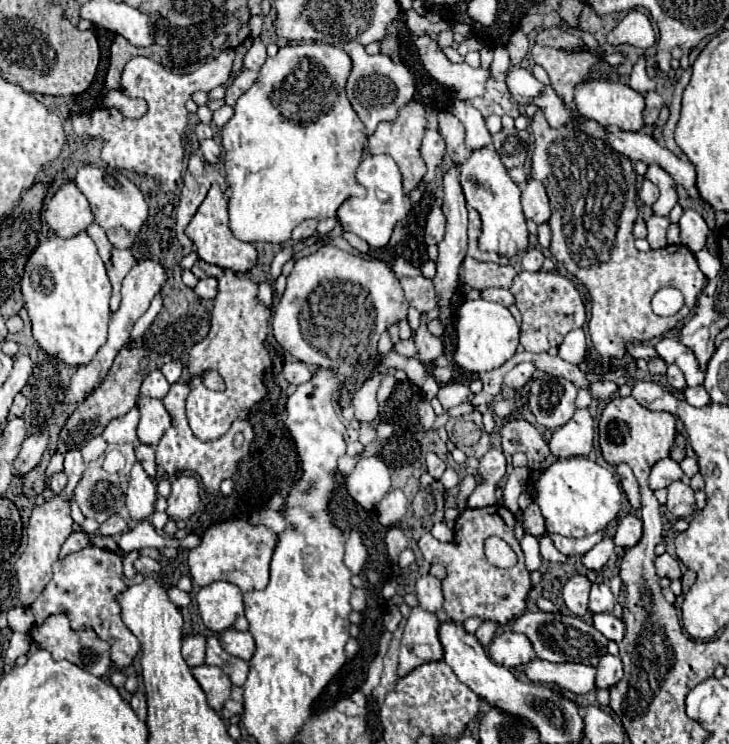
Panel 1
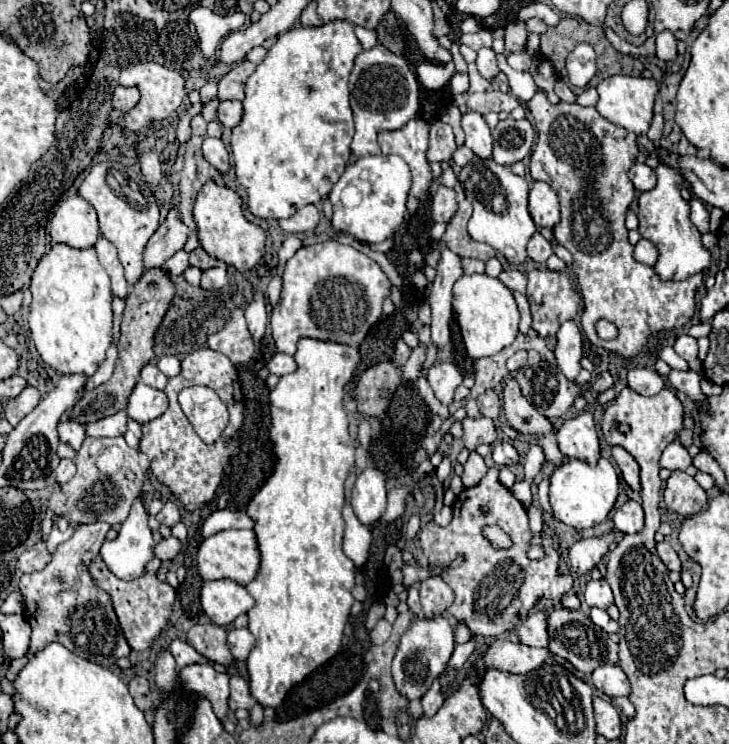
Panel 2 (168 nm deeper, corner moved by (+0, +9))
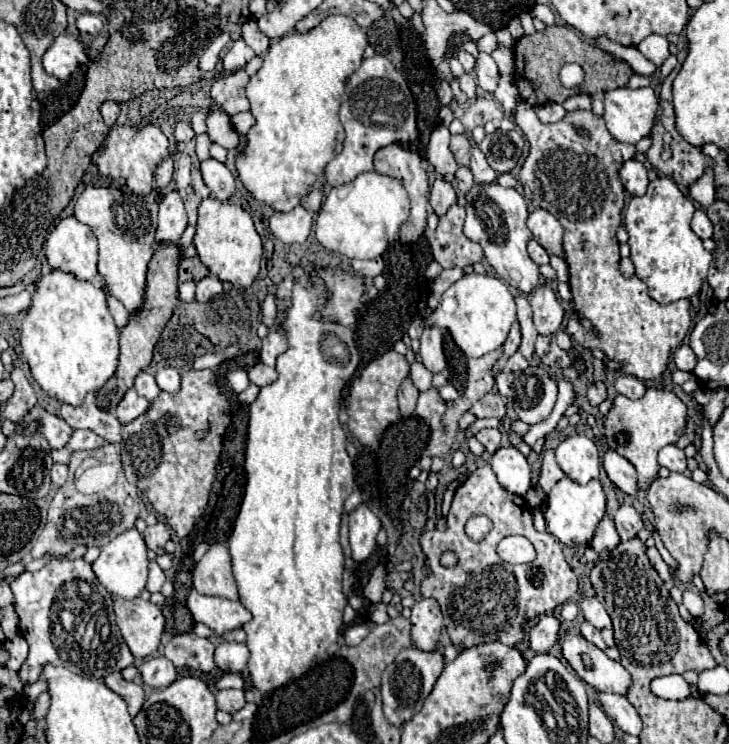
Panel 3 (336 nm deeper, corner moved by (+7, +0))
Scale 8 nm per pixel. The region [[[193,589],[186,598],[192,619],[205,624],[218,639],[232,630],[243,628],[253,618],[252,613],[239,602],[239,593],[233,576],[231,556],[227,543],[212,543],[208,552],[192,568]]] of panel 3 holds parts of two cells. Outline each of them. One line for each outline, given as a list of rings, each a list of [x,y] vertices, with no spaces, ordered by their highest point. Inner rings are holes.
[[[212,543],[197,566],[192,568],[192,573],[193,589],[200,594],[239,601],[227,543]]]
[[[191,589],[186,598],[192,619],[205,624],[218,639],[232,630],[243,628],[253,618],[239,601],[218,596],[207,596]]]

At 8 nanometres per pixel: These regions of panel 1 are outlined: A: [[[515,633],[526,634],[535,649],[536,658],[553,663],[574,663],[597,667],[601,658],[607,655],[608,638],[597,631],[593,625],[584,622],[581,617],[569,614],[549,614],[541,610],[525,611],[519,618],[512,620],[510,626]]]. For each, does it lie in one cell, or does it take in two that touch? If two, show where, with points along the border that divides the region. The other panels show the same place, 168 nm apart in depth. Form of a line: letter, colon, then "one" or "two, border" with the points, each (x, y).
A: one

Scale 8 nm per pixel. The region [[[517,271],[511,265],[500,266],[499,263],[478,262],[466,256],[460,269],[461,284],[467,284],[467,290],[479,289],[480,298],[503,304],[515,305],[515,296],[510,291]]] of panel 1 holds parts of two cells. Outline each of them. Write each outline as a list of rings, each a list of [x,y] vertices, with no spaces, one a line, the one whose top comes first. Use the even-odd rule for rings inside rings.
[[[466,256],[460,269],[461,284],[467,284],[467,290],[485,288],[510,289],[517,271],[511,265],[500,266],[499,263],[478,262]]]
[[[485,288],[481,290],[480,298],[484,300],[490,300],[492,302],[497,302],[498,304],[503,304],[503,306],[513,306],[515,305],[515,296],[511,293],[510,289],[504,288]]]

